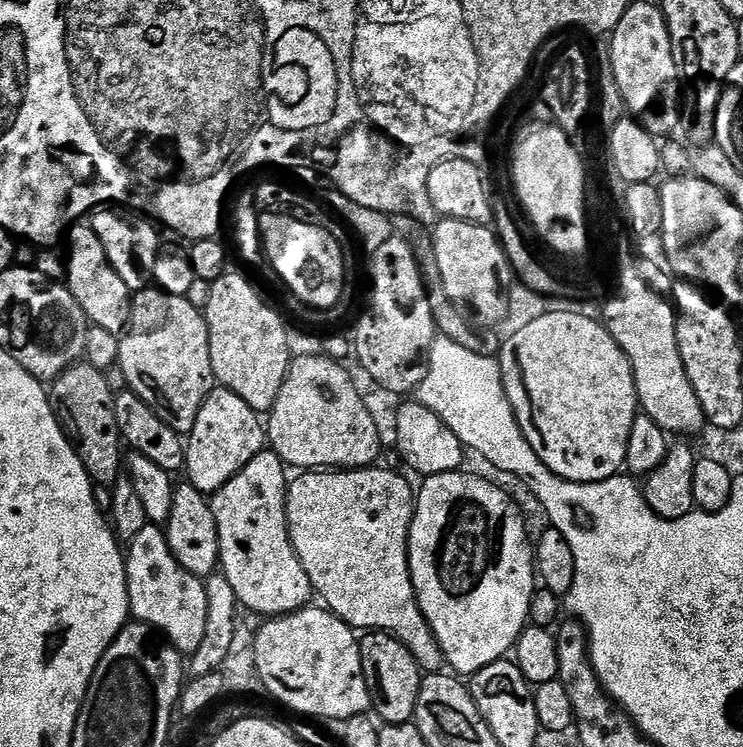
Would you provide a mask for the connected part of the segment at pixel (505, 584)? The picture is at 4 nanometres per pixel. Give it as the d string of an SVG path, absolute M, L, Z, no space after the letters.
M457 470L429 476L423 481L424 485L418 488L415 493L416 512L412 515L412 525L408 535L408 569L412 575L416 601L442 650L445 665L453 673L464 678L471 678L478 670L505 659L515 649L516 639L524 633L524 629L529 623L530 602L532 595L538 591L538 577L534 563L534 544L531 539L528 541L528 528L524 525L524 516L520 513L519 506L498 485L491 484L490 481L483 480L480 476L471 476L470 473L464 471Z

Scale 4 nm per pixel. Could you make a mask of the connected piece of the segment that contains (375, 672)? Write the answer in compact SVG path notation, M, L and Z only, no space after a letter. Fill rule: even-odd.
M391 632L367 633L360 640L362 670L372 699L371 711L384 724L406 724L415 717L422 673L414 654ZM377 712L377 713L376 713ZM380 716L381 717L380 717Z

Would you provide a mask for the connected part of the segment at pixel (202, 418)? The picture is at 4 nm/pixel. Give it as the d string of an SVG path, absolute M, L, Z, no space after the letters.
M213 387L202 410L198 410L194 430L186 436L184 466L187 483L202 493L214 494L265 448L266 424L261 413L246 406L246 402L230 389Z

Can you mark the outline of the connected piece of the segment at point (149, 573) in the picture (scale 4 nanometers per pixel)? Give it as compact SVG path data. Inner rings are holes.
M150 524L138 533L138 538L130 541L126 548L124 561L126 578L128 579L128 606L131 615L139 623L148 624L157 633L163 634L169 644L173 644L182 654L190 654L198 650L202 637L206 635L206 590L201 577L190 574L174 558L168 545L168 538L163 527Z

